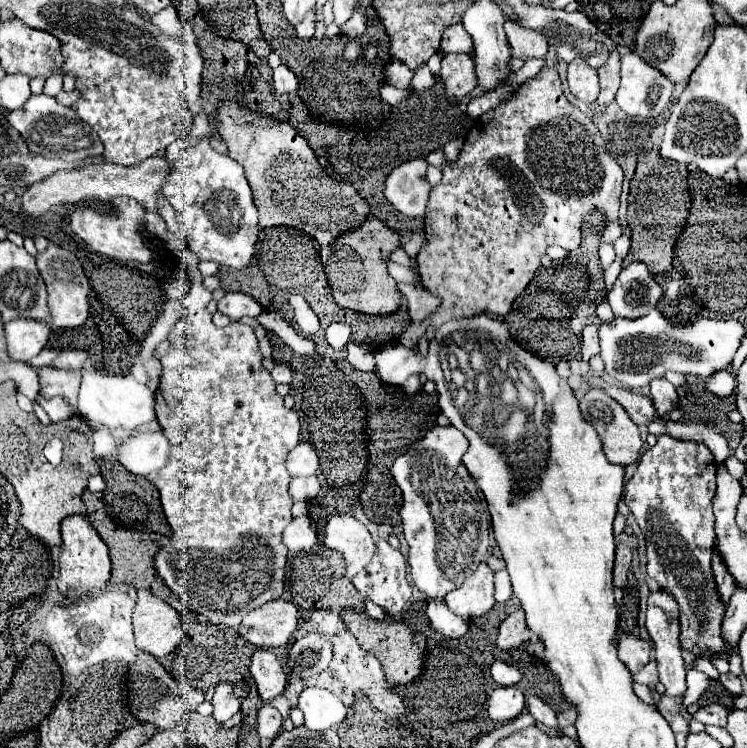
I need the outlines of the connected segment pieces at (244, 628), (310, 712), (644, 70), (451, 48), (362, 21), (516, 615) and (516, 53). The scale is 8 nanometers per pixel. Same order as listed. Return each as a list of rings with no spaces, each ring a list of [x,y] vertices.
[[[279,598],[265,602],[243,618],[239,636],[253,646],[279,648],[289,642],[292,632],[297,628],[297,614],[298,608],[289,600]]]
[[[307,688],[301,692],[299,702],[305,704],[303,708],[307,708],[303,710],[303,716],[309,730],[331,730],[339,726],[347,716],[345,704],[327,690]]]
[[[635,52],[621,56],[621,86],[615,96],[619,108],[629,116],[657,116],[665,110],[673,82]]]
[[[455,24],[455,26],[449,26],[443,34],[443,40],[441,40],[441,52],[443,54],[471,54],[473,52],[473,40],[469,38],[467,30],[461,26],[461,24]]]
[[[357,6],[355,12],[353,12],[353,16],[351,16],[343,26],[341,26],[341,32],[343,32],[345,36],[359,38],[359,36],[365,32],[365,28],[367,28],[367,16],[365,16],[363,8]]]
[[[523,610],[513,612],[509,618],[505,618],[499,626],[499,638],[497,638],[497,646],[503,650],[511,650],[517,648],[529,640],[535,640],[537,636],[527,628],[525,624],[525,614]]]
[[[507,20],[505,22],[505,34],[507,34],[507,42],[511,46],[513,58],[529,60],[529,58],[543,58],[547,54],[549,44],[543,38],[543,34],[539,34],[539,32],[521,28],[513,20]]]

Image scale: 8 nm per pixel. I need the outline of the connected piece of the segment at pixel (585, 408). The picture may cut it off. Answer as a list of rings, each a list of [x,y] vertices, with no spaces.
[[[593,388],[579,400],[579,408],[581,408],[583,418],[597,430],[599,440],[603,442],[603,452],[609,462],[629,466],[639,460],[639,450],[643,446],[643,440],[639,436],[637,424],[629,418],[629,414],[625,412],[625,408],[621,404],[617,404],[613,398],[609,398],[603,390]]]

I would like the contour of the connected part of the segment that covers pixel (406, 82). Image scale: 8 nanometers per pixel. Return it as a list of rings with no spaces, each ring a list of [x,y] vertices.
[[[392,58],[384,67],[383,74],[387,82],[395,88],[411,88],[413,72],[407,68],[407,65],[398,59]]]

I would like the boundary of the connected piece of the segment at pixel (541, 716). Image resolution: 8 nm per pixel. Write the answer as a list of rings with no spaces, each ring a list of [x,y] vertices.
[[[529,696],[527,708],[529,708],[529,714],[531,714],[535,720],[539,720],[539,722],[543,722],[543,724],[547,724],[547,726],[557,726],[555,712],[553,712],[539,696]]]

